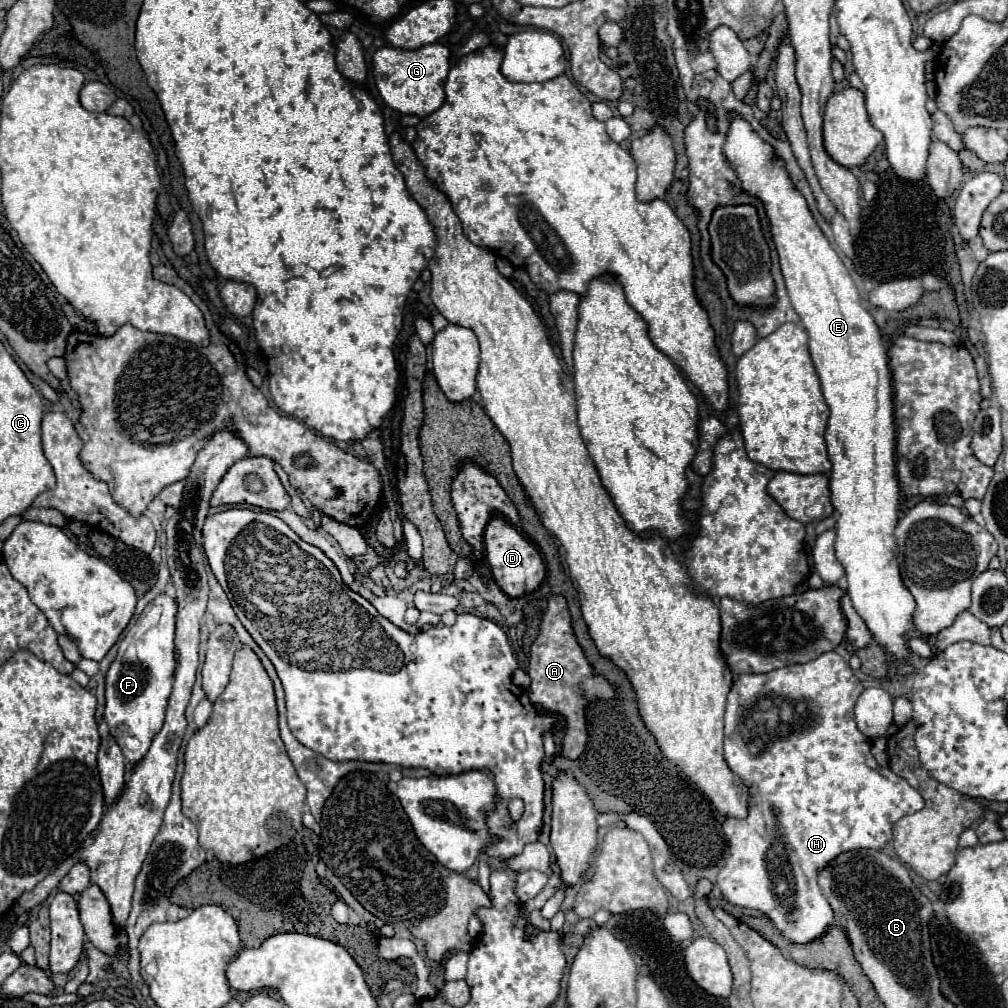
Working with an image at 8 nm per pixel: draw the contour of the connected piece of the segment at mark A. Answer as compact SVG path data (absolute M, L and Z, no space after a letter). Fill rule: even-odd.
M549 596L547 600L547 610L539 626L539 636L535 638L531 646L529 676L531 676L531 686L527 692L529 692L531 702L539 702L547 712L561 714L565 720L567 730L563 736L563 754L571 760L581 758L587 746L585 708L589 706L591 700L597 700L597 698L617 700L617 690L607 678L597 674L591 668L589 660L585 658L573 634L571 616L569 616L567 602L563 596Z

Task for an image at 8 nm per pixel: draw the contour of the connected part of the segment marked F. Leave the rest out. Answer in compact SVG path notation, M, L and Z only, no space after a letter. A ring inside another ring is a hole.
M167 594L155 596L137 618L137 624L125 632L125 638L119 644L119 652L107 672L105 720L109 724L109 732L121 744L129 766L135 766L135 762L143 758L143 754L149 750L151 738L161 730L161 724L165 720L165 708L175 672L175 614L175 598ZM129 738L135 738L139 742L139 748L131 750L127 746Z

